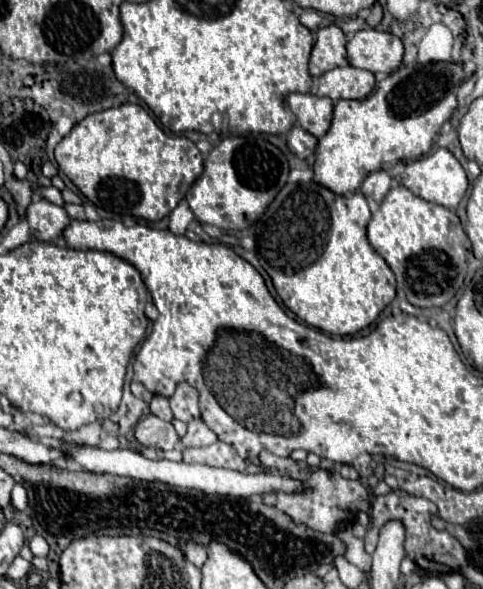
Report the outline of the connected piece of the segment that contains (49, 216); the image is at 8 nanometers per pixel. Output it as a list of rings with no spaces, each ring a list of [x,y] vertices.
[[[46,199],[30,203],[26,209],[26,221],[30,225],[30,233],[38,241],[54,241],[62,229],[70,223],[64,207],[58,207]]]

